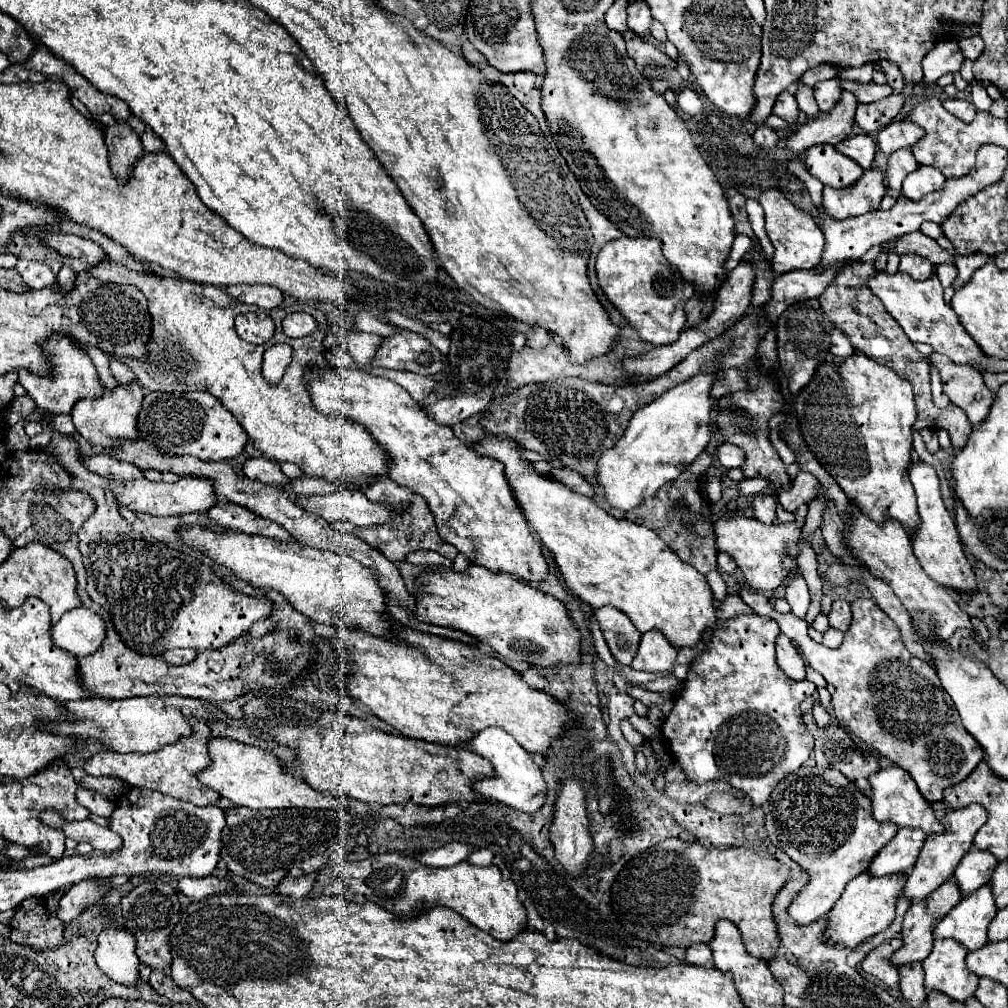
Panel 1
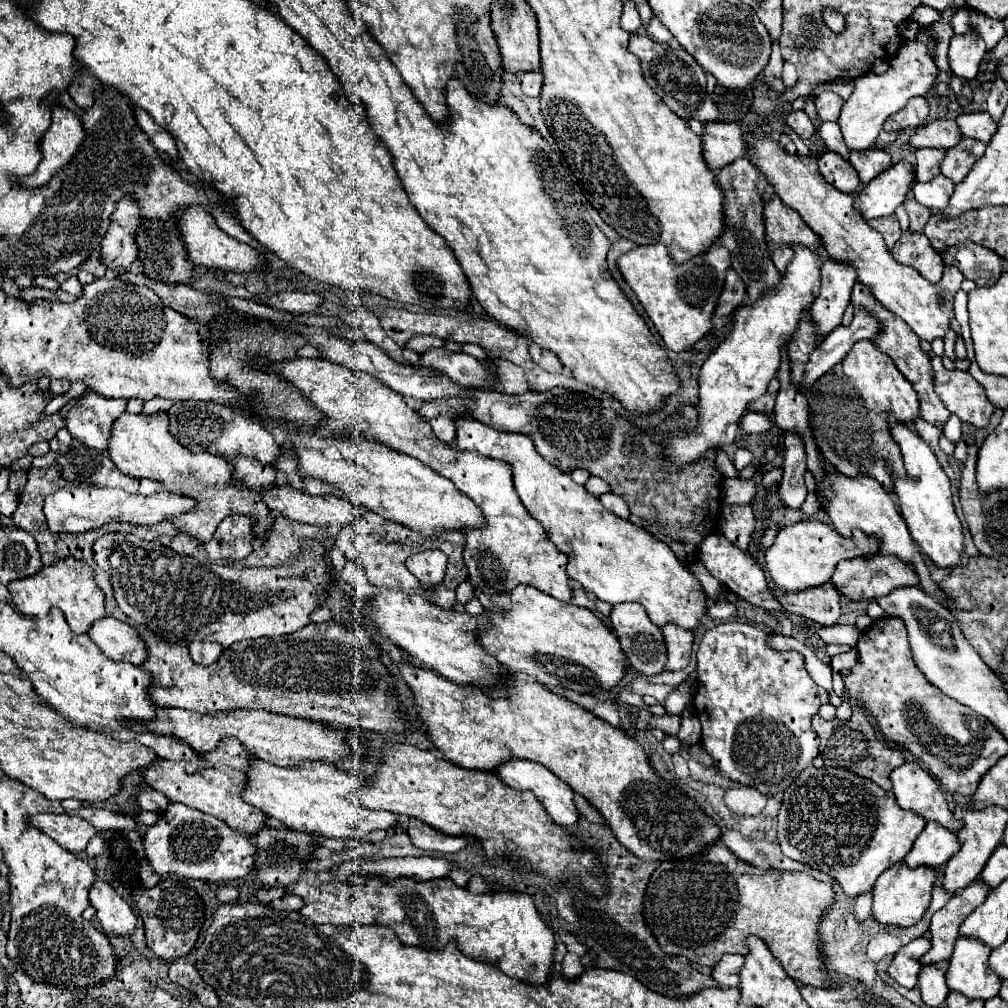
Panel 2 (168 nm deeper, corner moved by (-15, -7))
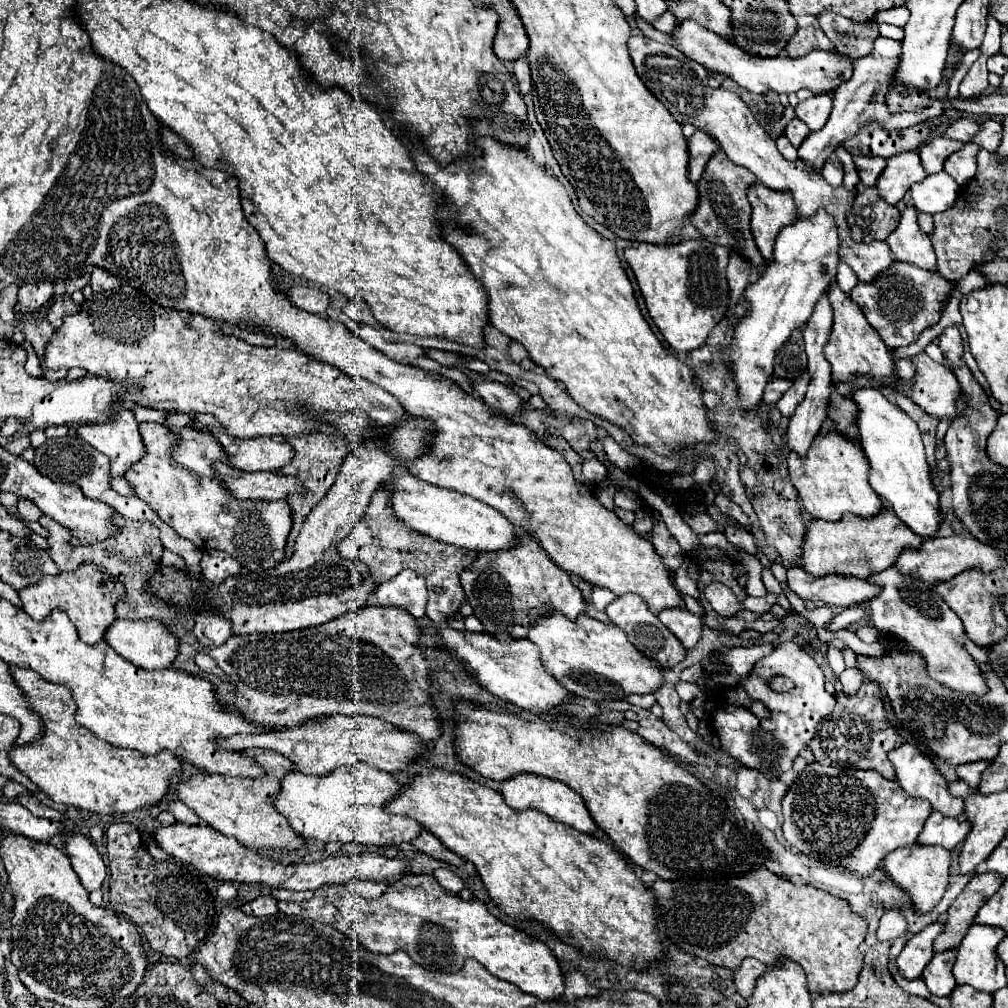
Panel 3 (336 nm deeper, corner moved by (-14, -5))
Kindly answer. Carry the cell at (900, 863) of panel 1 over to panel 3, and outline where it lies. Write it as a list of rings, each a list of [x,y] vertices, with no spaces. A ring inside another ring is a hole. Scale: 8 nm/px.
[[[933,810],[931,816],[927,818],[925,828],[919,834],[917,842],[929,844],[929,846],[943,846],[947,850],[953,850],[965,840],[969,830],[971,830],[969,820],[947,818],[945,814],[939,814],[937,810]]]

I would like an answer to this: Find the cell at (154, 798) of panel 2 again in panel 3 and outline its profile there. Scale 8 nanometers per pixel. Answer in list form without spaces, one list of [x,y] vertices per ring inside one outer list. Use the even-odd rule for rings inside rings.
[[[175,800],[175,802],[171,802],[169,804],[169,812],[175,816],[175,820],[179,820],[179,822],[185,822],[185,824],[201,824],[201,818],[189,808],[189,806],[185,806],[183,802],[179,802],[179,800]]]

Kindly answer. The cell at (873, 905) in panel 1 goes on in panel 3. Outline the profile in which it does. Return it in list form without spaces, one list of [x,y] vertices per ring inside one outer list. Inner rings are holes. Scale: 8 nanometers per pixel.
[[[911,844],[911,846],[905,846],[903,850],[895,850],[887,854],[887,858],[883,860],[883,866],[887,868],[887,874],[893,878],[893,882],[899,884],[911,896],[915,908],[925,914],[937,906],[937,902],[941,900],[941,896],[949,886],[951,850],[943,850],[941,846]]]

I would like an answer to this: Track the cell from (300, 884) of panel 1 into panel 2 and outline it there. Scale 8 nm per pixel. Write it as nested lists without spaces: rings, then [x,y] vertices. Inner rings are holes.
[[[286,892],[280,900],[274,900],[270,906],[274,910],[300,910],[304,906],[304,900],[300,900],[300,896],[292,896]]]

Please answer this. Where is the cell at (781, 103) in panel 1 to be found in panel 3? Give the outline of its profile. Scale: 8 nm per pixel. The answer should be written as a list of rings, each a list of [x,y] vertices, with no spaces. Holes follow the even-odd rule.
[[[793,118],[793,120],[787,124],[787,128],[785,128],[785,136],[789,138],[791,144],[795,144],[795,146],[799,148],[801,142],[809,136],[809,128],[807,128],[799,118]]]

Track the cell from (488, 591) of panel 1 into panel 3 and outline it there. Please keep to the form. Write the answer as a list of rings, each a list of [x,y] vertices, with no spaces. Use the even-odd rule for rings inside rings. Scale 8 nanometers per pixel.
[[[561,612],[549,614],[531,624],[529,640],[541,650],[541,660],[551,676],[577,696],[593,702],[623,700],[629,694],[655,694],[665,682],[663,668],[641,654],[627,640],[623,630],[589,618],[587,614],[579,616],[575,622],[567,620]]]

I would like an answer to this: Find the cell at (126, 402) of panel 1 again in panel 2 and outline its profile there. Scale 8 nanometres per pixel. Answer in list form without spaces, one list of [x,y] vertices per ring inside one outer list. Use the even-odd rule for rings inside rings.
[[[124,412],[120,420],[112,426],[112,436],[108,440],[108,456],[112,462],[134,478],[152,478],[158,482],[164,482],[170,492],[192,496],[198,500],[198,508],[178,516],[172,520],[172,524],[196,536],[202,544],[208,542],[216,530],[216,526],[228,516],[228,514],[246,514],[254,520],[254,532],[256,540],[254,544],[260,546],[266,538],[268,526],[272,524],[272,516],[268,506],[260,500],[258,492],[240,492],[230,486],[232,478],[232,464],[228,460],[212,456],[212,454],[192,454],[182,444],[176,442],[176,438],[168,432],[168,418],[164,412],[158,414],[130,414]]]

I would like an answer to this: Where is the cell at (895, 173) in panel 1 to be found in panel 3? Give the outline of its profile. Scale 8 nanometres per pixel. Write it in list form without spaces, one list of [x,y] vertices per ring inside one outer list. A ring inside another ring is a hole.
[[[935,136],[933,140],[929,140],[921,150],[921,162],[927,174],[937,174],[943,170],[943,162],[955,152],[959,150],[963,144],[959,140],[947,138],[947,136]]]

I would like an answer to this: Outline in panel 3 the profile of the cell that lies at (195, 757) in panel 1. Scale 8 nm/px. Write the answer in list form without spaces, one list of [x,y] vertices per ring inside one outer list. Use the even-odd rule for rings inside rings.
[[[261,748],[245,750],[247,756],[255,758],[257,764],[263,768],[263,776],[259,778],[227,778],[219,774],[197,774],[177,786],[177,796],[185,802],[197,816],[209,824],[211,828],[237,838],[243,846],[251,850],[299,850],[305,844],[287,822],[283,814],[279,814],[273,806],[275,796],[281,790],[281,780],[285,774],[293,772],[291,760],[283,758],[277,752],[267,752]]]

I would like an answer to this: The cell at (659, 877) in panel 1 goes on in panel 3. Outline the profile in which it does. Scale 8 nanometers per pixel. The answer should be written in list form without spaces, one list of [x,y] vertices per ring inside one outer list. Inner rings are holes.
[[[765,868],[753,870],[753,872],[749,872],[749,874],[741,876],[741,878],[731,878],[731,880],[675,880],[675,882],[665,882],[665,880],[657,878],[657,882],[653,884],[653,892],[655,892],[657,902],[659,902],[659,914],[661,914],[661,924],[663,924],[665,938],[671,944],[675,944],[677,948],[685,950],[687,954],[703,958],[713,966],[725,966],[725,968],[735,970],[745,958],[757,958],[767,966],[777,966],[781,962],[781,958],[789,958],[789,960],[797,962],[805,970],[807,980],[809,980],[809,992],[815,992],[815,994],[847,992],[857,984],[859,970],[863,968],[863,952],[859,948],[861,948],[861,944],[863,944],[863,940],[867,936],[867,922],[861,916],[857,916],[855,912],[851,912],[851,908],[849,908],[849,904],[845,900],[841,900],[837,896],[831,896],[829,892],[817,890],[813,886],[797,886],[797,884],[793,884],[789,880],[783,880],[783,878],[775,876],[773,872],[769,872]]]

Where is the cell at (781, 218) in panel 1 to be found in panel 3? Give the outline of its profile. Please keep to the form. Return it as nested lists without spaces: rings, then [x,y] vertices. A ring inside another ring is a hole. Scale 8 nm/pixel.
[[[755,182],[747,198],[751,202],[751,234],[761,252],[761,256],[773,260],[773,244],[781,228],[797,220],[797,210],[791,194],[787,190],[771,190],[761,182]]]

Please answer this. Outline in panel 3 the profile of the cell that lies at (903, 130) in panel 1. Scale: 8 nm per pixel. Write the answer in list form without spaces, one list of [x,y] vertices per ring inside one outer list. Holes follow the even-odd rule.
[[[961,118],[953,124],[949,124],[949,128],[945,130],[945,136],[953,138],[953,140],[961,140],[961,142],[971,142],[977,132],[979,132],[979,122],[969,120],[969,118]]]

